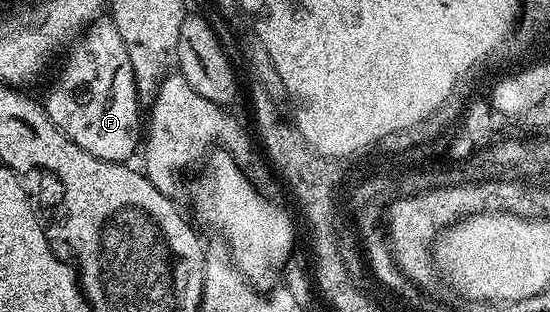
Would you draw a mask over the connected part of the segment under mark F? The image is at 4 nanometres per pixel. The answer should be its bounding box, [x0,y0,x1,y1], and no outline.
[43,16,143,163]

